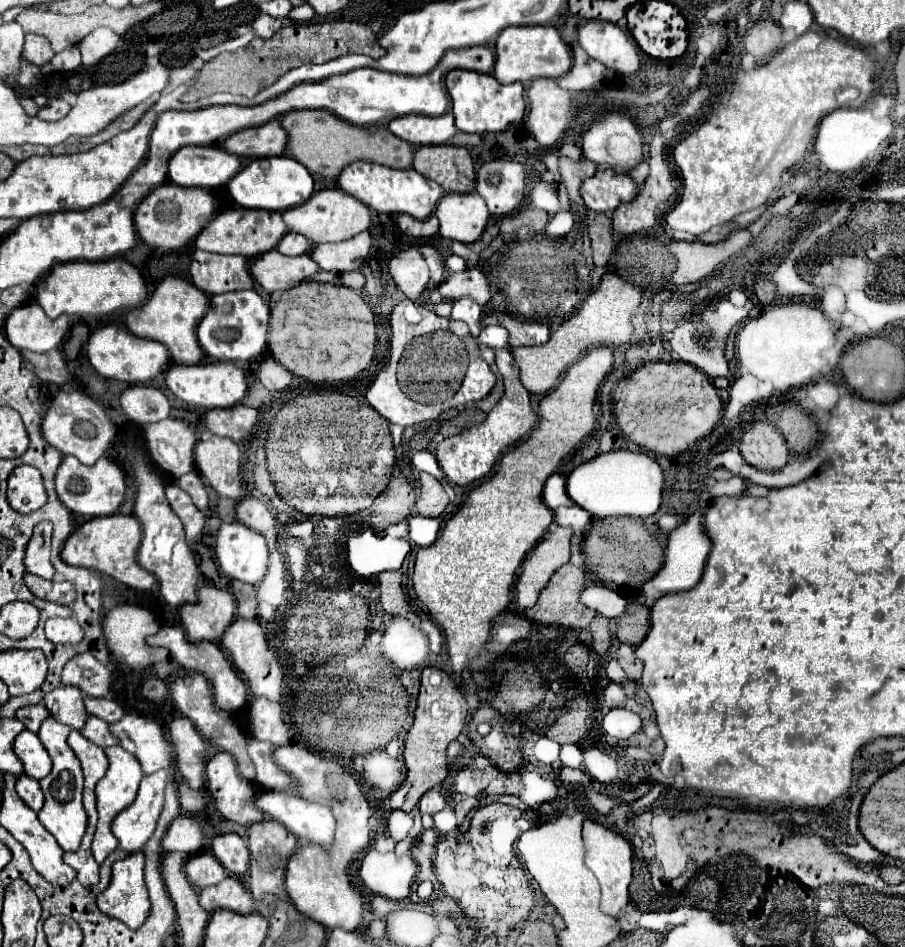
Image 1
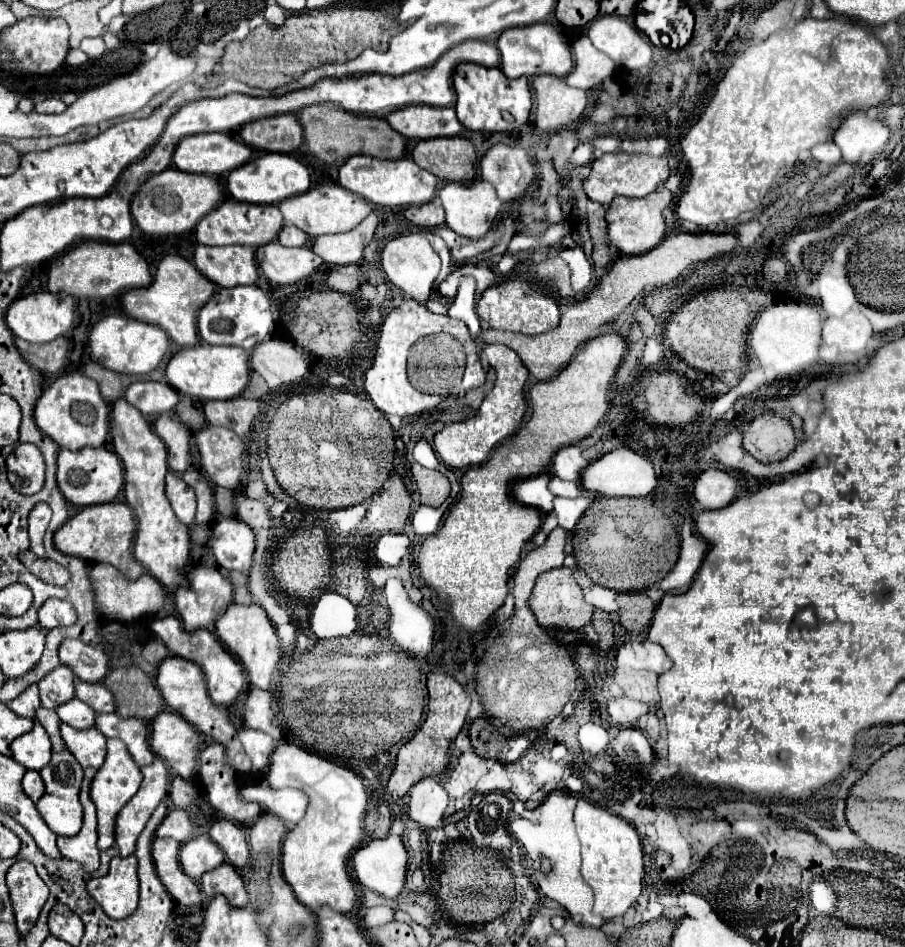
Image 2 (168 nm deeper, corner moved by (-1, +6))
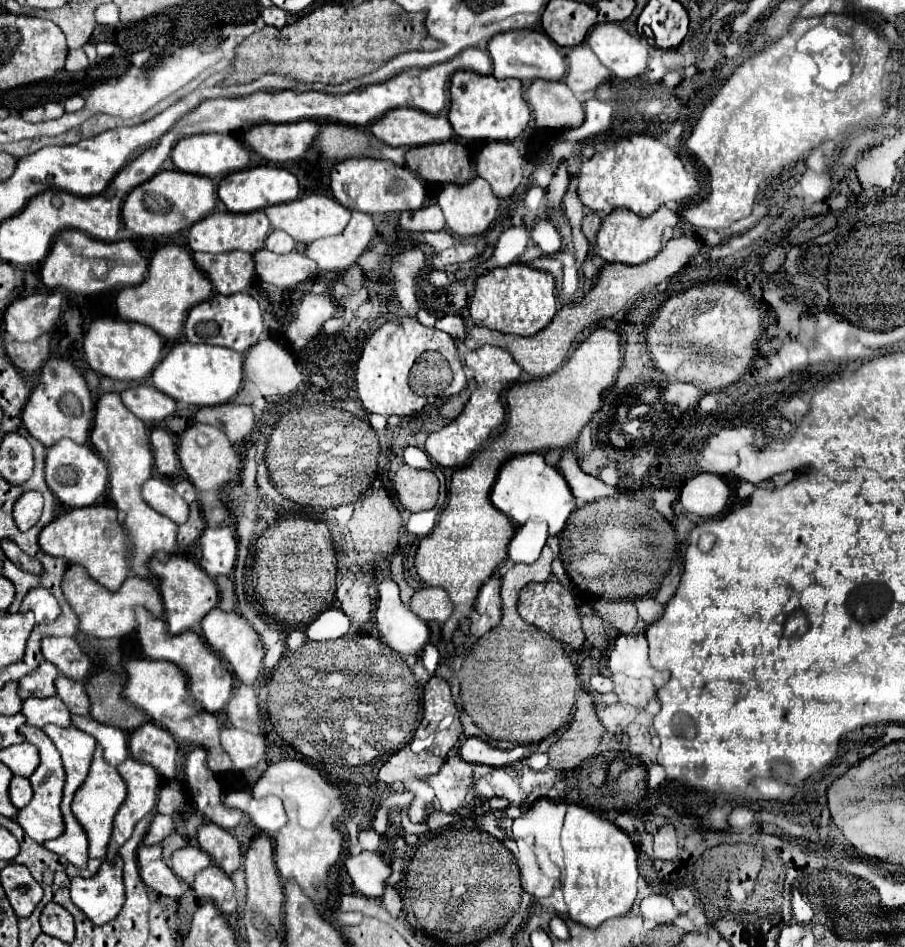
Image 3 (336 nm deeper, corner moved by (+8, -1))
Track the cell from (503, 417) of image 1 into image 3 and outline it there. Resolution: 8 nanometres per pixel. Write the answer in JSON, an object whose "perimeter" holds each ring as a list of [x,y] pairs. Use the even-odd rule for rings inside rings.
{"perimeter":[[[483,345],[475,351],[465,351],[465,365],[475,371],[477,389],[471,393],[471,399],[455,421],[431,433],[425,441],[427,455],[441,467],[461,467],[475,451],[481,449],[481,443],[489,437],[489,433],[505,421],[505,409],[499,397],[503,387],[515,383],[521,375],[521,367],[515,363],[511,353],[495,345]]]}

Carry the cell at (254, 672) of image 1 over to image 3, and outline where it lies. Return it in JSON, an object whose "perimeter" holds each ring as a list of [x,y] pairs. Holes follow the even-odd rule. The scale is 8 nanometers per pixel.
{"perimeter":[[[219,607],[209,611],[209,615],[205,615],[205,619],[201,621],[201,629],[203,629],[205,641],[211,645],[213,651],[217,651],[233,667],[237,679],[241,683],[253,685],[253,681],[257,679],[257,675],[261,671],[263,653],[265,653],[263,643],[259,639],[259,635],[255,633],[255,629],[237,611],[221,611]]]}

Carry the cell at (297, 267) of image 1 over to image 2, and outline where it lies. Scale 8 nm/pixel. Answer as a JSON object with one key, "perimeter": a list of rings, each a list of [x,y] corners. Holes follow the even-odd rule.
{"perimeter":[[[280,242],[260,246],[256,250],[256,262],[274,284],[296,284],[322,266],[322,258],[310,248],[286,248]]]}

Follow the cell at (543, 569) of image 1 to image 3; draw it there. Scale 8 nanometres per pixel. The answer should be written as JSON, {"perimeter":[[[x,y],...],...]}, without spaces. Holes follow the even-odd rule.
{"perimeter":[[[545,545],[541,557],[531,565],[513,565],[503,581],[501,581],[501,599],[503,599],[503,619],[501,623],[485,633],[469,651],[463,667],[459,671],[461,683],[461,705],[463,711],[473,719],[473,723],[495,741],[509,741],[515,745],[531,745],[539,743],[551,733],[559,731],[571,717],[571,709],[575,705],[575,691],[577,691],[577,669],[571,663],[565,647],[561,641],[553,639],[549,633],[539,631],[537,627],[525,623],[517,613],[517,595],[519,591],[531,581],[547,581],[551,577],[551,561],[553,553]]]}

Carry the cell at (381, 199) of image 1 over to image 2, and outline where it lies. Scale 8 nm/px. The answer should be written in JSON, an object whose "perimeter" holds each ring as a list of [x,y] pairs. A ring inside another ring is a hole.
{"perimeter":[[[352,156],[348,162],[340,166],[338,182],[342,188],[356,192],[358,196],[364,196],[368,202],[378,206],[414,206],[430,202],[436,192],[436,178],[424,182],[420,172],[420,166],[410,158],[380,160],[372,156]]]}

